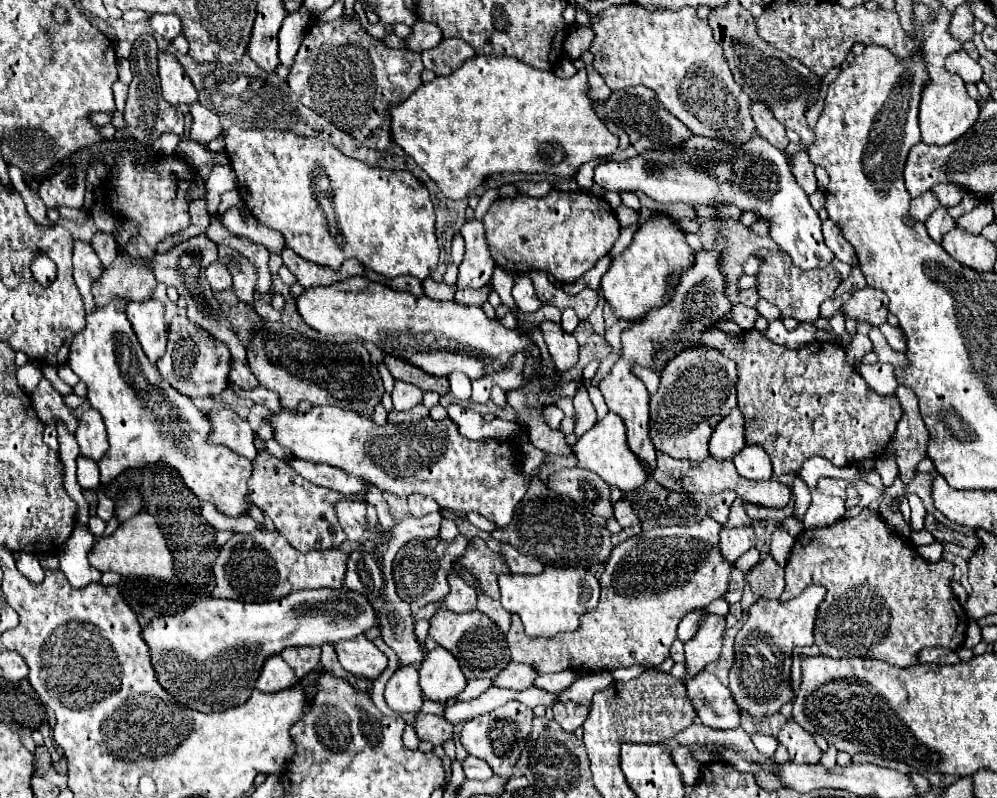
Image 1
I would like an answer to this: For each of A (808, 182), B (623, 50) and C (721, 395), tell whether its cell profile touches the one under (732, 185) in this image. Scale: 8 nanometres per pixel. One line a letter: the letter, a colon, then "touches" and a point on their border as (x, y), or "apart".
A: touches (798, 183)
B: touches (725, 140)
C: apart

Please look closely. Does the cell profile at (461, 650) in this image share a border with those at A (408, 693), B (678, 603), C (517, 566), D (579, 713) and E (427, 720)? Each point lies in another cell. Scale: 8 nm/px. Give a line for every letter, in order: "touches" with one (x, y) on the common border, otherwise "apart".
A: apart
B: touches (508, 647)
C: apart
D: apart
E: apart

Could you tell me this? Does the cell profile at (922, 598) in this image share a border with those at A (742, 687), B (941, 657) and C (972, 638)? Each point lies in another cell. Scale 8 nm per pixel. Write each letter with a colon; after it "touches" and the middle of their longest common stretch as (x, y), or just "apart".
A: touches (818, 607)
B: touches (933, 646)
C: touches (965, 632)

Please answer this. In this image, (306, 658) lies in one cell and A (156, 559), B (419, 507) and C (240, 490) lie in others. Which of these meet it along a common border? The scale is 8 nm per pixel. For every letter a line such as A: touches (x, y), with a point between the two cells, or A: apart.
A: apart
B: apart
C: apart

